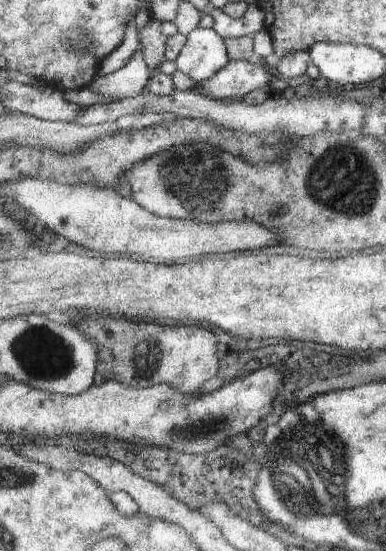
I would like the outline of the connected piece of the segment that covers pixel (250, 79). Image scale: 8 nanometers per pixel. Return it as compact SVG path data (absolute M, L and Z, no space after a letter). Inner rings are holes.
M247 60L230 61L228 66L225 66L218 74L212 76L207 81L200 83L205 93L210 94L214 98L241 98L254 92L254 90L269 89L270 74L267 72L268 68L265 65L255 65Z

